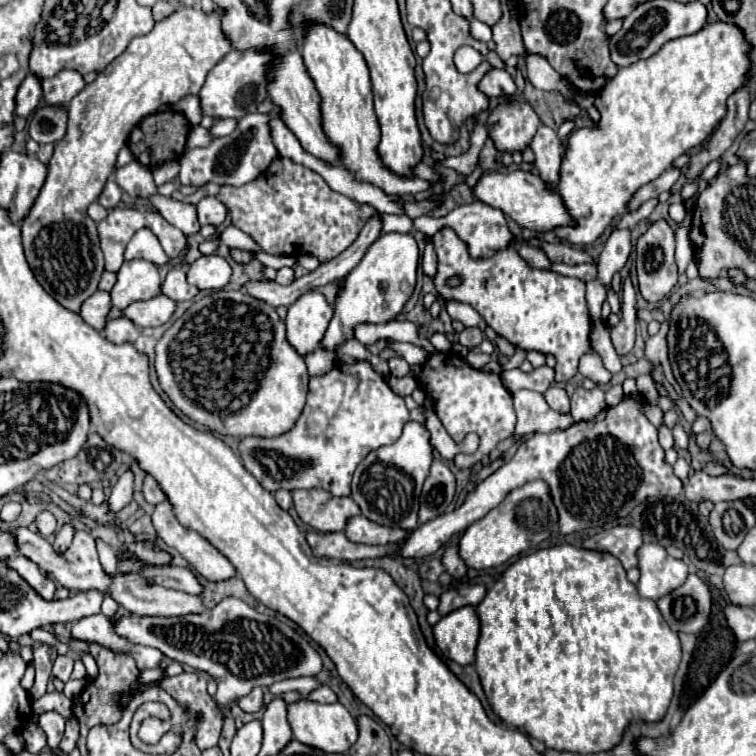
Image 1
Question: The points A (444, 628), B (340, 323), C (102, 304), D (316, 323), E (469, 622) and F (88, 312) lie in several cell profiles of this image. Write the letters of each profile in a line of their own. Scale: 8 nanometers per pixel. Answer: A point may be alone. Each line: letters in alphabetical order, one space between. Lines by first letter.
A E
B
C F
D

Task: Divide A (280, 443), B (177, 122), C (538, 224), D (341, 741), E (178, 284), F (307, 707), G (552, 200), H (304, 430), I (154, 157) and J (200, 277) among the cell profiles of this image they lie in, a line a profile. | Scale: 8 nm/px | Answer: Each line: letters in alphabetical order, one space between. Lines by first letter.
A H
B I
C G
D F
E
J

